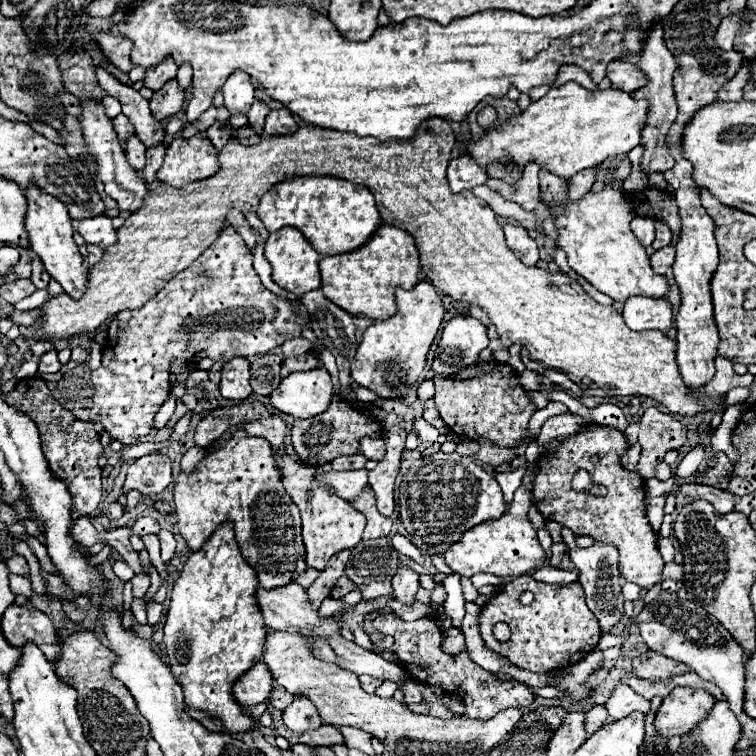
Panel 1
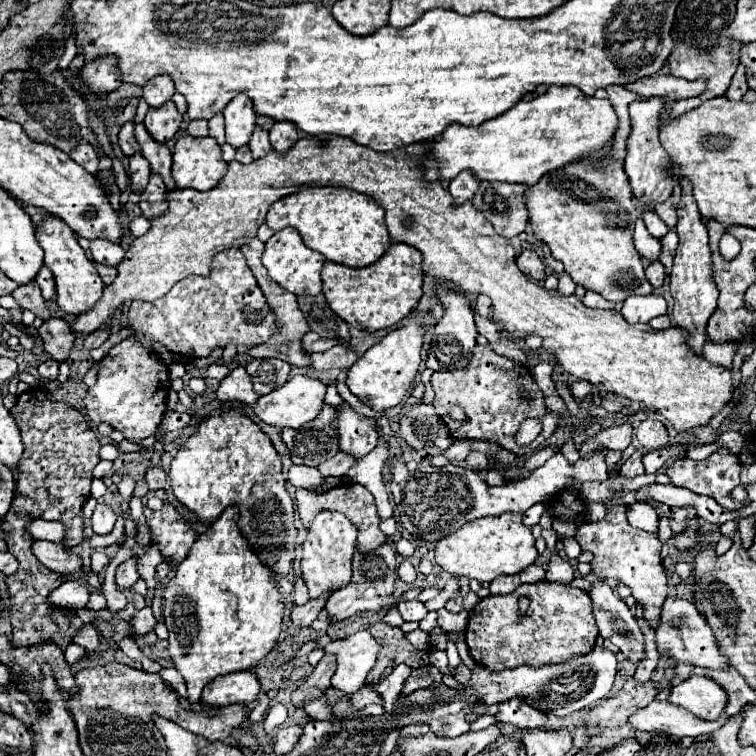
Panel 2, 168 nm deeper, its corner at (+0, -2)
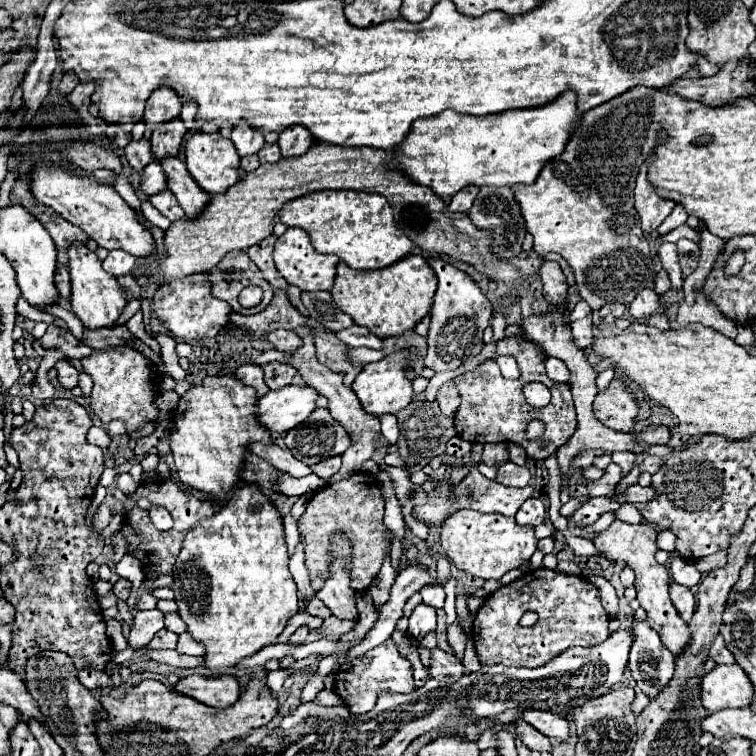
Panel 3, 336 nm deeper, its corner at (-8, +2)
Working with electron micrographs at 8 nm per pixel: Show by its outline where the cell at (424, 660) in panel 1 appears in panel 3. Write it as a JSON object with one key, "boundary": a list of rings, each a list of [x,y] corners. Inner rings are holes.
{"boundary":[[[527,710],[523,714],[523,720],[535,726],[541,734],[555,738],[557,742],[569,740],[569,722],[563,716],[557,716],[553,712],[541,712],[541,710]]]}

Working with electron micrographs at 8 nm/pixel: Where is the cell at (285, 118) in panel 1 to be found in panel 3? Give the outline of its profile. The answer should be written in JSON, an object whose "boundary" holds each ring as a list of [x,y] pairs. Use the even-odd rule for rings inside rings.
{"boundary":[[[291,126],[279,134],[277,144],[281,148],[283,158],[291,158],[291,156],[295,158],[295,156],[303,156],[313,146],[313,138],[309,130],[305,130],[303,126]]]}

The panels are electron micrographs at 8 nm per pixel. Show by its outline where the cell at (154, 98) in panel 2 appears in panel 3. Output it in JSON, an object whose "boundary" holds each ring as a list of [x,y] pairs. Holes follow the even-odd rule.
{"boundary":[[[159,88],[151,94],[145,106],[145,124],[161,124],[171,122],[171,118],[177,118],[181,112],[181,100],[171,88]]]}

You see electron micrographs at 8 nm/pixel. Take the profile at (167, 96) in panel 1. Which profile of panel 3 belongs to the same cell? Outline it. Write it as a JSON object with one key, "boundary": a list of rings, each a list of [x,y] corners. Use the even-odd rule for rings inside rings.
{"boundary":[[[179,118],[177,120],[171,120],[171,122],[165,122],[165,124],[159,124],[153,130],[153,136],[151,136],[151,152],[153,152],[153,158],[157,162],[161,162],[163,158],[177,156],[185,132],[187,130],[185,130],[185,126],[183,126],[183,122]]]}

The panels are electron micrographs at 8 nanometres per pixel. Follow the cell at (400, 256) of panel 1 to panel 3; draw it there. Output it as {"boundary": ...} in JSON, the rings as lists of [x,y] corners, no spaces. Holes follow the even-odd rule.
{"boundary":[[[411,254],[397,264],[383,270],[353,270],[345,262],[339,262],[335,286],[331,290],[333,302],[353,318],[355,324],[365,326],[379,338],[401,336],[421,322],[433,304],[437,290],[437,278],[427,260],[419,254]]]}

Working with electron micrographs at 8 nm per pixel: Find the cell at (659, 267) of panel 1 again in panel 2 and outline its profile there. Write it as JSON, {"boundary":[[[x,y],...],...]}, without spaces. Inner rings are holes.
{"boundary":[[[661,262],[651,264],[645,272],[647,272],[647,280],[649,280],[655,288],[663,286],[663,282],[665,282],[665,266],[663,266]]]}

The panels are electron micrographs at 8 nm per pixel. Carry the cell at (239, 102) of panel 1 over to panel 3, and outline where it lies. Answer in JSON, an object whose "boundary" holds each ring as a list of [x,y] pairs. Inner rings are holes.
{"boundary":[[[241,122],[241,124],[237,124],[237,126],[233,128],[231,140],[233,140],[233,144],[235,144],[239,156],[257,154],[257,152],[265,146],[263,134],[261,134],[259,130],[253,130],[253,128],[247,126],[245,122]]]}

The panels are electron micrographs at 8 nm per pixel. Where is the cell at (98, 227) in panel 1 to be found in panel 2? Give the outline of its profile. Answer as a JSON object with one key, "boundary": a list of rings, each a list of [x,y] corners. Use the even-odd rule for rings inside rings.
{"boundary":[[[105,238],[91,240],[89,250],[91,250],[95,262],[103,262],[107,266],[117,266],[125,256],[125,250],[119,242],[105,242]]]}

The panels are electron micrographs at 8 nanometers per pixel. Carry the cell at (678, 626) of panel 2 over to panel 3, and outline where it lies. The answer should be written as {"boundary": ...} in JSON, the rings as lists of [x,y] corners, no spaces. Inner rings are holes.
{"boundary":[[[677,582],[669,584],[669,594],[671,594],[671,602],[675,604],[679,616],[689,622],[693,612],[695,612],[695,596],[687,586],[681,586]]]}

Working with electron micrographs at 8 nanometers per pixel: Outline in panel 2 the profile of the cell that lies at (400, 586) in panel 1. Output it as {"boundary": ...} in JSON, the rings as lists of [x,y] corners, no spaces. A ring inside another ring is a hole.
{"boundary":[[[399,600],[399,604],[397,604],[397,610],[401,612],[401,616],[403,616],[403,620],[423,620],[425,618],[425,614],[427,614],[427,608],[425,608],[425,604],[423,602],[419,602],[419,600]]]}

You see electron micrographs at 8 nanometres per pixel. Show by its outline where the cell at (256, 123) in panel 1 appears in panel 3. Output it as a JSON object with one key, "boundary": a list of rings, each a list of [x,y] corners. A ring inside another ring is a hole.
{"boundary":[[[267,144],[267,146],[265,146],[257,156],[259,156],[261,164],[265,164],[265,162],[279,162],[279,160],[281,160],[279,146],[275,146],[275,144],[273,144],[273,146],[269,146],[269,144]]]}

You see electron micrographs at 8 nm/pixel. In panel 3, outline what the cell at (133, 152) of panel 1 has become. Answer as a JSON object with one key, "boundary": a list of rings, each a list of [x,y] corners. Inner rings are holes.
{"boundary":[[[151,162],[143,172],[141,172],[141,188],[147,196],[159,194],[167,188],[167,176],[161,168],[159,162]]]}

